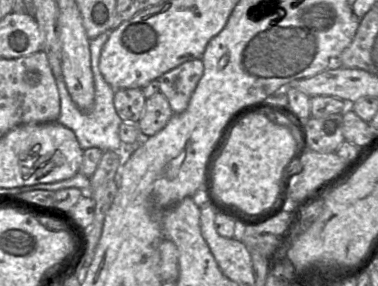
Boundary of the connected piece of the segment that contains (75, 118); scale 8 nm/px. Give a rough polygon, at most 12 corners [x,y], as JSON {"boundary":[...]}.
{"boundary":[[113,30],[90,40],[95,101],[91,111],[73,102],[63,77],[57,122],[83,150],[124,151],[115,90],[99,69]]}

